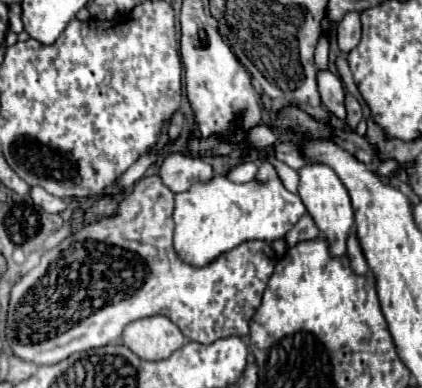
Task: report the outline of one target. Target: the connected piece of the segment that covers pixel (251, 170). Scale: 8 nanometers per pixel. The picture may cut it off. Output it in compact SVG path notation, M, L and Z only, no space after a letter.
M241 161L237 167L231 169L229 173L229 179L235 181L235 183L249 183L255 179L257 175L257 163L255 161Z

